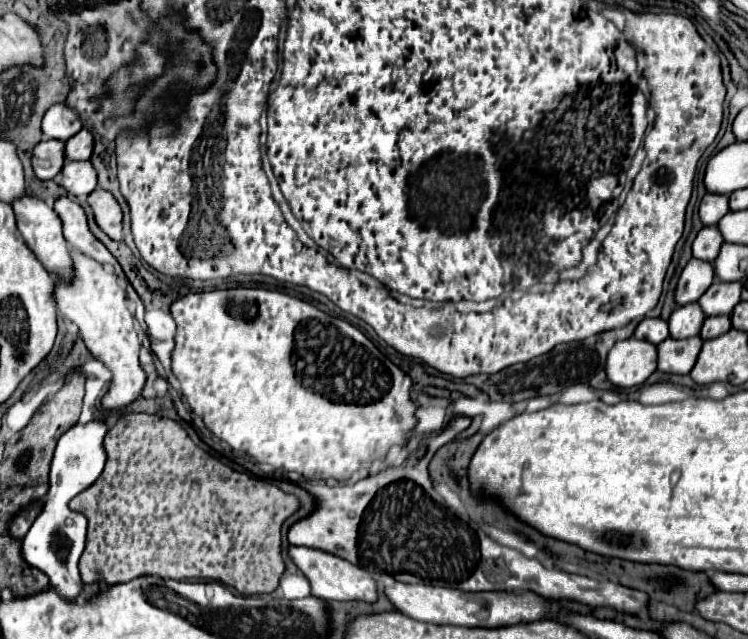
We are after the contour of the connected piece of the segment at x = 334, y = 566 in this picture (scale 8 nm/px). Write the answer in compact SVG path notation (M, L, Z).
M289 546L289 558L307 576L311 584L311 596L317 596L323 600L355 600L357 598L357 600L367 600L367 602L375 602L377 598L375 580L369 574L365 574L359 566L335 554L305 548L305 546Z

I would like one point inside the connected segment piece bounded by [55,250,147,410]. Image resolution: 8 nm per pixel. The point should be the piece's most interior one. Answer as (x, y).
(95, 301)

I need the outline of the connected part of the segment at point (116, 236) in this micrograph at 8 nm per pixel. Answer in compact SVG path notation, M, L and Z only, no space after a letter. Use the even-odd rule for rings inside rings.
M93 190L87 198L97 226L113 240L121 240L121 208L107 190Z

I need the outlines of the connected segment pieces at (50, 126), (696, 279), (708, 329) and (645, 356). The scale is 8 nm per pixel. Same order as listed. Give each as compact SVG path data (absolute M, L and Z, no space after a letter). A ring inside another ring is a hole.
M53 104L45 116L43 116L43 140L65 140L77 134L83 128L83 122L79 120L77 112L67 108L65 104Z
M691 258L679 276L679 282L677 282L677 288L673 294L675 304L685 306L685 304L697 302L701 298L701 294L711 286L713 276L715 276L713 266L709 262Z
M717 316L717 318L705 318L703 326L701 326L701 340L711 340L711 338L717 338L725 332L731 330L731 320L729 316Z
M627 338L609 350L605 374L607 380L619 388L643 384L657 368L657 348L647 340Z

